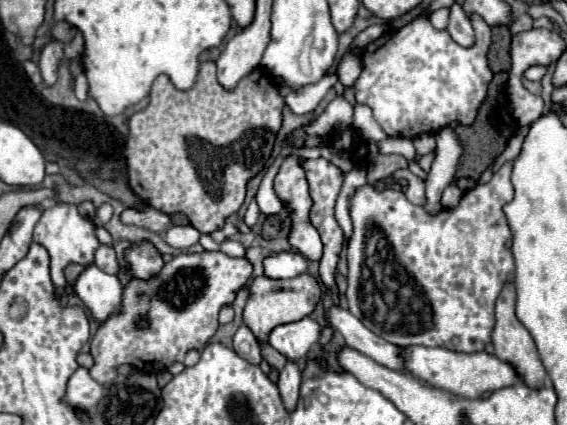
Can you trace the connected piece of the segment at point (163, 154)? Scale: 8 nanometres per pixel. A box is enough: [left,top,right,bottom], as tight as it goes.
[127,62,283,234]

